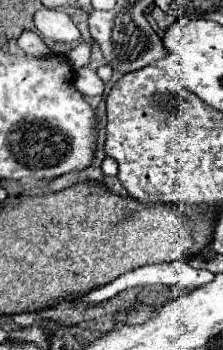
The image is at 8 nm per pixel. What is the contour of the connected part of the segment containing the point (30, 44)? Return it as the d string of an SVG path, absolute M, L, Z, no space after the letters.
M23 31L21 37L17 40L18 46L25 51L25 53L31 53L31 55L48 55L52 53L51 49L39 38L37 33L33 31Z

